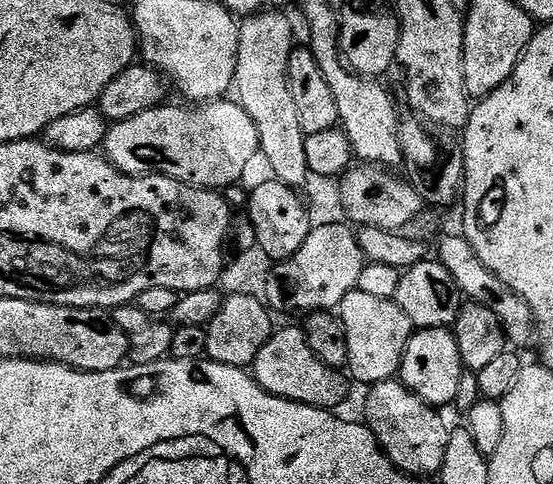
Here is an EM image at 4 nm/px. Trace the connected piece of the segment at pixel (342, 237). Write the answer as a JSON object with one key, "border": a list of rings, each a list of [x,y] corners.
{"border":[[[343,223],[315,225],[308,240],[300,244],[300,252],[273,267],[264,295],[271,311],[294,314],[299,310],[302,316],[311,312],[330,312],[341,307],[344,296],[358,289],[360,272],[367,261],[362,255],[357,233],[349,228]]]}

